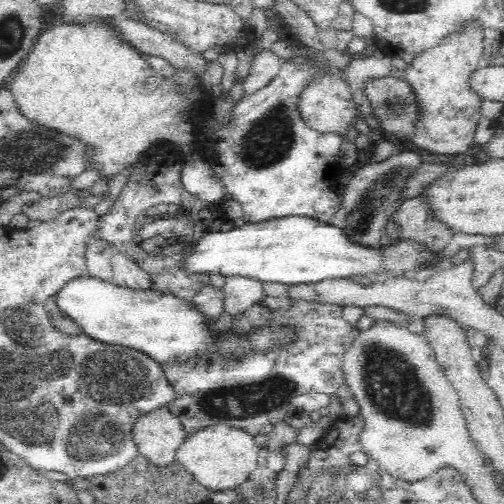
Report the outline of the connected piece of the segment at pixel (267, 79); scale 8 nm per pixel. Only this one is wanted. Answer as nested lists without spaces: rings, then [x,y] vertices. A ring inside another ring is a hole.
[[[270,49],[253,58],[250,74],[243,80],[244,95],[252,96],[258,90],[262,91],[262,88],[266,88],[278,76],[278,72],[281,72],[283,63]]]

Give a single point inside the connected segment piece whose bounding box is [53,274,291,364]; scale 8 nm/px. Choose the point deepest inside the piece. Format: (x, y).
(164, 327)

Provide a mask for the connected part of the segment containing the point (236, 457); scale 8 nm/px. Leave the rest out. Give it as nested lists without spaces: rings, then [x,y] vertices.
[[[214,424],[188,435],[175,458],[194,478],[212,492],[234,489],[246,483],[257,467],[258,446],[250,433],[228,424]]]

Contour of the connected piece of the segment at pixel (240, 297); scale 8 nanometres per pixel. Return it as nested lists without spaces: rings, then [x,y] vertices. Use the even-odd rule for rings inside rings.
[[[225,277],[222,294],[222,312],[234,318],[266,296],[260,281],[244,277]]]

